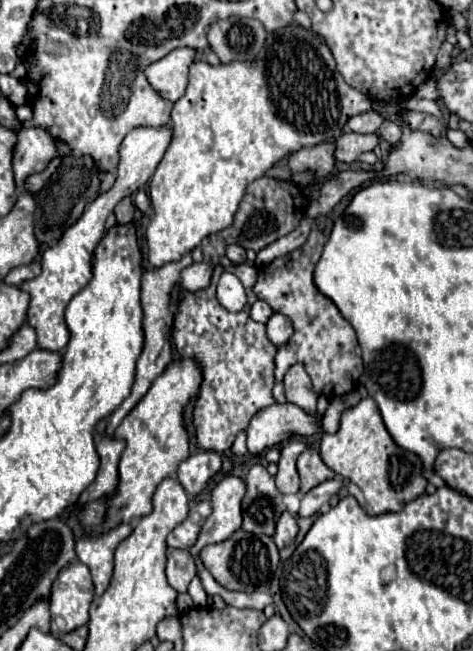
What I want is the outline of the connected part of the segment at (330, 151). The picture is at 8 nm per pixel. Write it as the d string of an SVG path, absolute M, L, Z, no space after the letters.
M319 143L315 147L303 147L289 155L291 173L299 171L317 171L317 181L327 177L335 165L335 143Z

